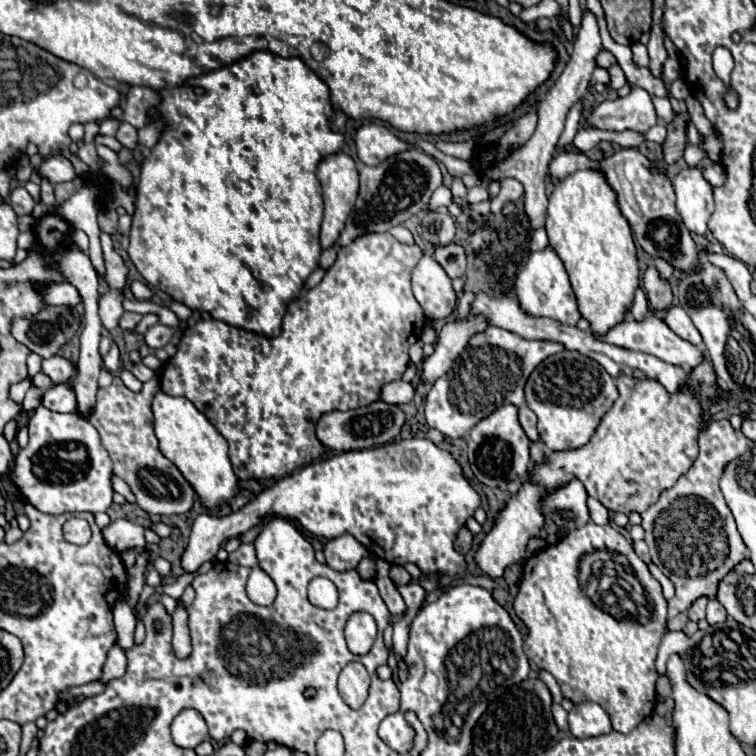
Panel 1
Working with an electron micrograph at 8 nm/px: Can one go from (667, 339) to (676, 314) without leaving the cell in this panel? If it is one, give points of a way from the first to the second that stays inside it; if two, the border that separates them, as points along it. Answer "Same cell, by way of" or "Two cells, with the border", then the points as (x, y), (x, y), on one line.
Two cells, with the border (664, 321), (682, 339), (690, 341), (696, 347), (704, 347)

